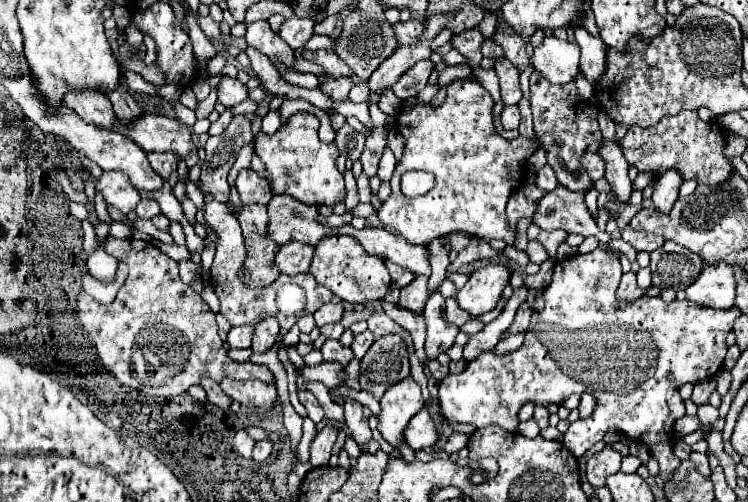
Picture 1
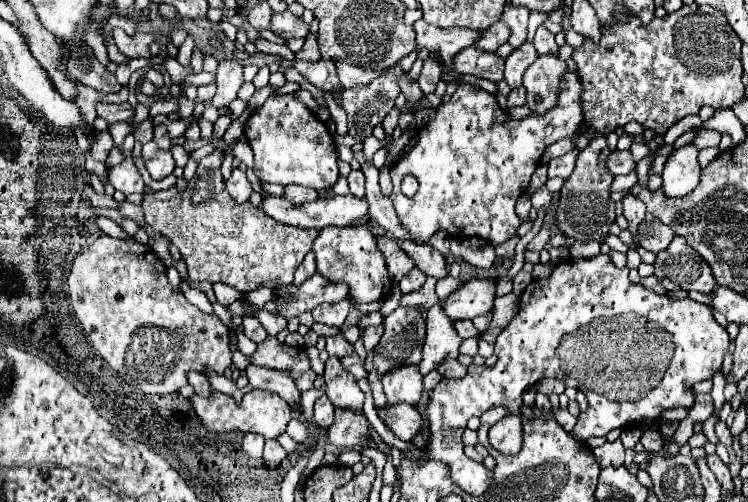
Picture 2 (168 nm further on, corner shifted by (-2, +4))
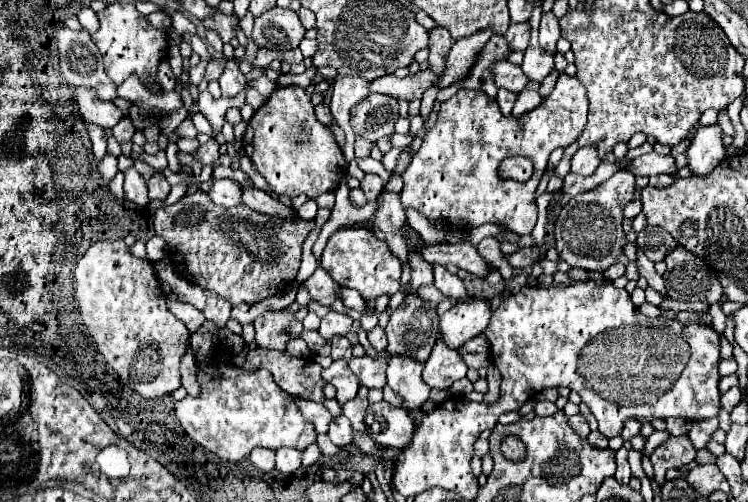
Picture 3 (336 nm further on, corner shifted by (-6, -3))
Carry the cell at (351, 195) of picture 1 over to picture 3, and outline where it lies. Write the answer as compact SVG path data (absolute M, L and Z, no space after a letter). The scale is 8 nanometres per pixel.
M366 175L364 177L364 181L360 183L360 187L362 187L362 191L366 193L366 199L368 201L372 201L372 199L378 199L378 195L382 193L382 189L384 189L384 181L378 177L378 175Z

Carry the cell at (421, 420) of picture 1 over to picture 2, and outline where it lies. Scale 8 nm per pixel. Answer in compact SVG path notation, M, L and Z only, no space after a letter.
M410 404L386 406L384 410L378 410L378 416L382 422L386 422L392 428L396 438L400 438L404 442L410 442L424 426L420 412Z

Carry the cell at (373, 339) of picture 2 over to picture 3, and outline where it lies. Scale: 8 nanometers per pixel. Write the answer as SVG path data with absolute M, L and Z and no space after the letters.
M376 325L372 331L368 331L368 341L370 341L370 345L372 345L376 351L386 349L386 345L388 345L384 329L382 329L382 327L378 327L378 325Z

